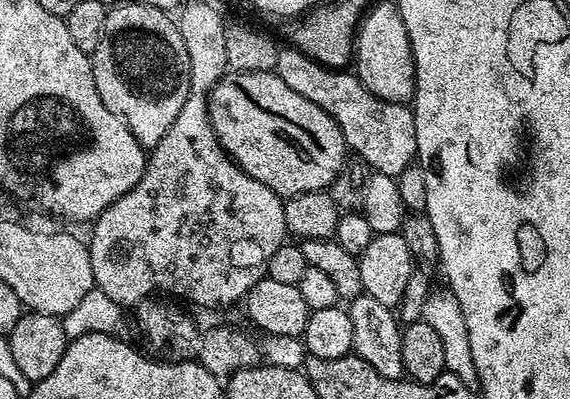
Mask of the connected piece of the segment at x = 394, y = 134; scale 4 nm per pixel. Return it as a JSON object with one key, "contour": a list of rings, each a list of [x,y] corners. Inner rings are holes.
{"contour":[[[292,46],[279,47],[274,71],[280,78],[284,78],[285,84],[292,86],[292,90],[296,90],[296,94],[304,94],[304,98],[308,98],[308,102],[316,102],[316,106],[320,106],[320,110],[324,110],[333,118],[336,126],[340,126],[340,130],[344,134],[347,149],[353,155],[355,152],[363,160],[361,163],[367,169],[397,178],[409,164],[415,163],[418,147],[416,146],[416,122],[413,107],[384,102],[380,98],[376,98],[376,94],[369,92],[358,81],[358,77],[353,71],[326,68]]]}

